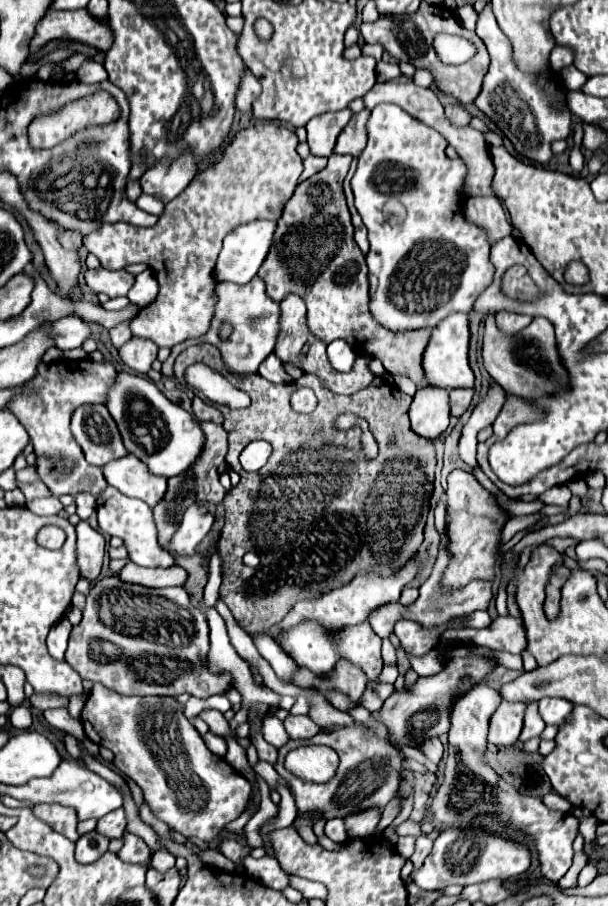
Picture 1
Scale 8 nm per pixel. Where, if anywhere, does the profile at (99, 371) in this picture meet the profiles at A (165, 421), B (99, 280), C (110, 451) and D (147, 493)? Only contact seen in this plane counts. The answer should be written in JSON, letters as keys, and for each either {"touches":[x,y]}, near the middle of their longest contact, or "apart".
{"A":{"touches":[111,387]},"B":"apart","C":{"touches":[75,437]},"D":{"touches":[104,477]}}

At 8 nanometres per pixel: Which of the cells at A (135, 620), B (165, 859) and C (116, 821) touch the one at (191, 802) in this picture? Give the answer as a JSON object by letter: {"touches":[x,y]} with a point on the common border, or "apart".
{"A":{"touches":[132,695]},"B":"apart","C":"apart"}

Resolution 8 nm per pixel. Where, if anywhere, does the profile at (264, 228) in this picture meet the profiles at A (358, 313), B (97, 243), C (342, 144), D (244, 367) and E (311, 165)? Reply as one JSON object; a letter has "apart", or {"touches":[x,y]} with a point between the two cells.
{"A":{"touches":[270,248]},"B":{"touches":[230,232]},"C":"apart","D":{"touches":[236,282]},"E":"apart"}

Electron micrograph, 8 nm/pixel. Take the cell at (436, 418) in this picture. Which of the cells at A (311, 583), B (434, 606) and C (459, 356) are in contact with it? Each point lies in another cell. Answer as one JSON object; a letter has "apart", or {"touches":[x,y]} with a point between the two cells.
{"A":{"touches":[411,425]},"B":"apart","C":{"touches":[436,386]}}

